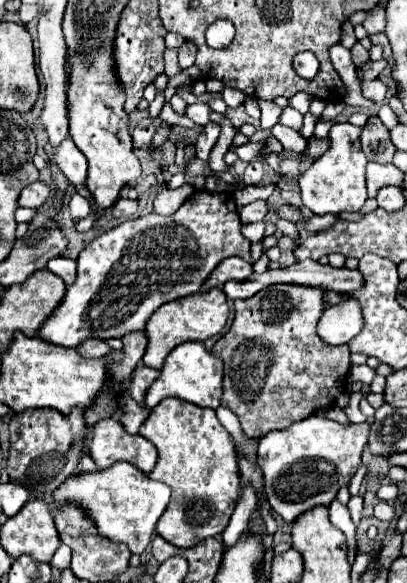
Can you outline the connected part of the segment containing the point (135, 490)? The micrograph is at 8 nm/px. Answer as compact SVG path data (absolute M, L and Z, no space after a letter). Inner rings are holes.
M116 461L112 467L104 471L70 475L52 493L52 501L54 505L78 505L84 511L84 515L92 519L100 535L108 537L110 541L126 543L132 553L140 555L152 541L154 527L170 501L170 487L160 481L152 481L148 475L144 475L140 469L126 461Z

